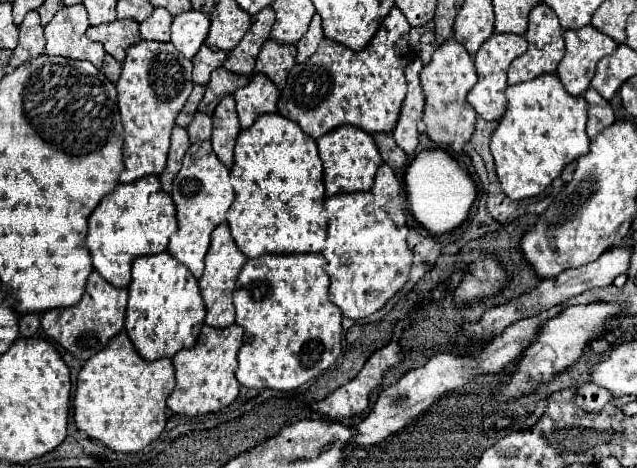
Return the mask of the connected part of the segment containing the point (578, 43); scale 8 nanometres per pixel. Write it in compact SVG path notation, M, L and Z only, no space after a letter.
M591 24L585 28L571 28L563 32L565 56L557 66L557 76L565 90L573 96L581 96L595 74L597 62L617 50L617 42Z

